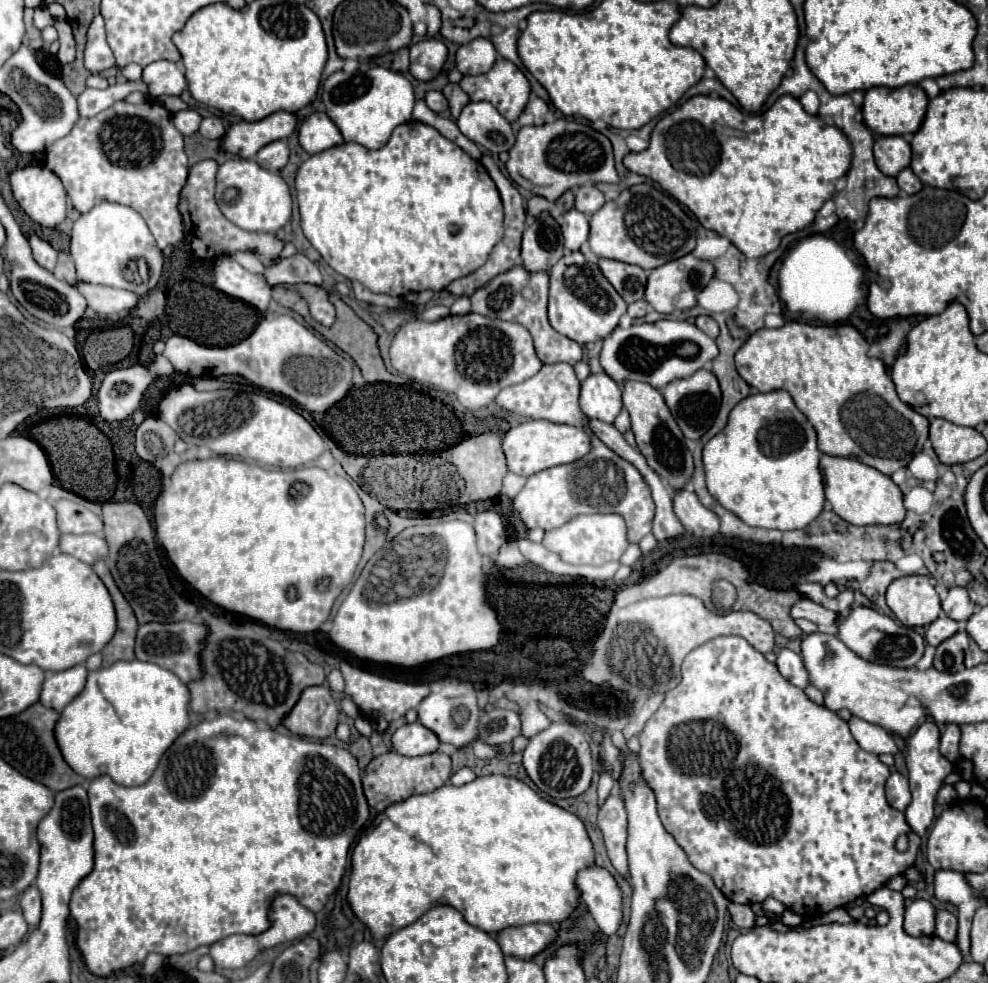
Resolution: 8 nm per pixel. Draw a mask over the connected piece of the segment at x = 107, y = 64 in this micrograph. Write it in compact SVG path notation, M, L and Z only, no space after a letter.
M95 16L95 22L93 22L91 34L89 34L89 46L85 50L85 68L91 70L93 74L97 74L97 72L103 72L113 66L115 66L115 60L113 60L113 52L107 44L103 16Z

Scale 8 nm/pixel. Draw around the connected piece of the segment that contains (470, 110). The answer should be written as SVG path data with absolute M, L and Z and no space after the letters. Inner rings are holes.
M489 102L467 104L457 120L457 126L469 140L493 154L509 152L515 144L511 124Z

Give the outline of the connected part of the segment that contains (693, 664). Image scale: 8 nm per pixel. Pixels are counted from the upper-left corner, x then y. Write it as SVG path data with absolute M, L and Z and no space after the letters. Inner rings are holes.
M741 636L713 638L685 656L681 664L681 682L665 694L663 704L647 720L643 732L639 734L639 740L639 762L643 768L643 776L657 794L659 816L665 830L675 836L677 844L681 844L681 848L687 852L691 864L701 872L707 872L731 902L751 904L763 902L765 898L775 898L805 918L817 918L833 908L853 902L859 896L869 896L877 888L883 888L891 878L903 874L915 864L921 838L905 824L905 814L891 808L885 798L885 780L889 778L889 768L879 760L877 754L865 752L855 742L845 720L841 720L833 710L809 700L801 688L789 684L777 672L777 666L767 662L765 656L755 648L749 648L749 644L741 640ZM901 834L907 834L909 838L909 848L905 852L895 850L895 840Z

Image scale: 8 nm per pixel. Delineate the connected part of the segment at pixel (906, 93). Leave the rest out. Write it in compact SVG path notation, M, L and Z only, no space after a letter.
M907 84L901 88L871 88L865 92L865 102L863 102L863 122L867 128L875 134L881 136L903 136L903 134L915 134L921 128L921 122L927 112L929 98L925 90L919 84Z

